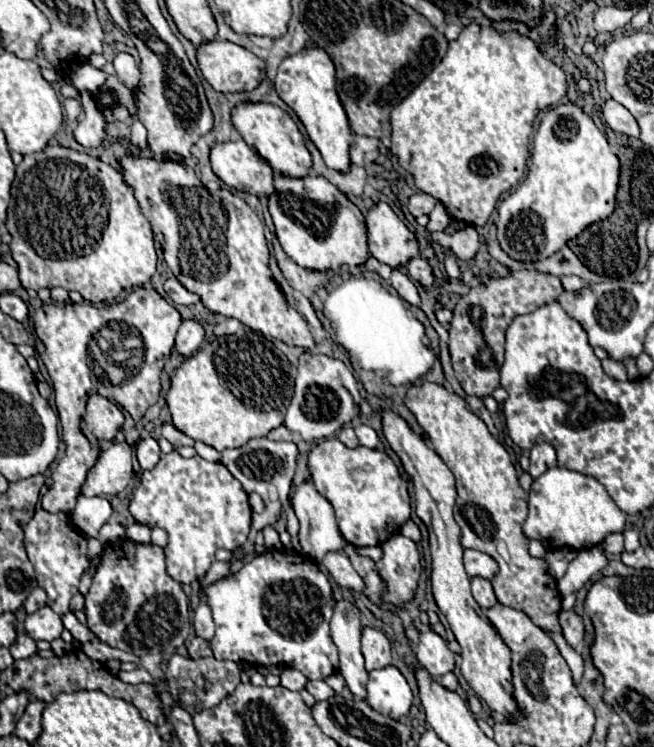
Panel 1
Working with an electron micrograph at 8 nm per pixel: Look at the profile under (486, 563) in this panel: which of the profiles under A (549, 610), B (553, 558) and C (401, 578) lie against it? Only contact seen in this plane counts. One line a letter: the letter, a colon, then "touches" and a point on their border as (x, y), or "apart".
A: touches (487, 555)
B: apart
C: apart

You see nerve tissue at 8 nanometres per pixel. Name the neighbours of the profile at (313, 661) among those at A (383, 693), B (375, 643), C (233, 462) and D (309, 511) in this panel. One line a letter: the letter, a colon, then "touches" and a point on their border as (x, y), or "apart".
A: apart
B: apart
C: touches (243, 565)
D: touches (309, 558)

